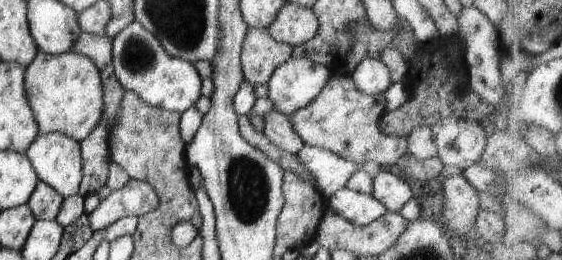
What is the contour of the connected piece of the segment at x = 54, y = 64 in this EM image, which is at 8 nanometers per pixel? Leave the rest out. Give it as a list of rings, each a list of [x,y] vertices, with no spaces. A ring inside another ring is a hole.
[[[38,51],[32,64],[24,70],[24,90],[28,104],[34,114],[38,134],[64,134],[80,144],[86,140],[104,112],[104,91],[102,78],[88,60],[88,56],[68,51],[60,56]]]

